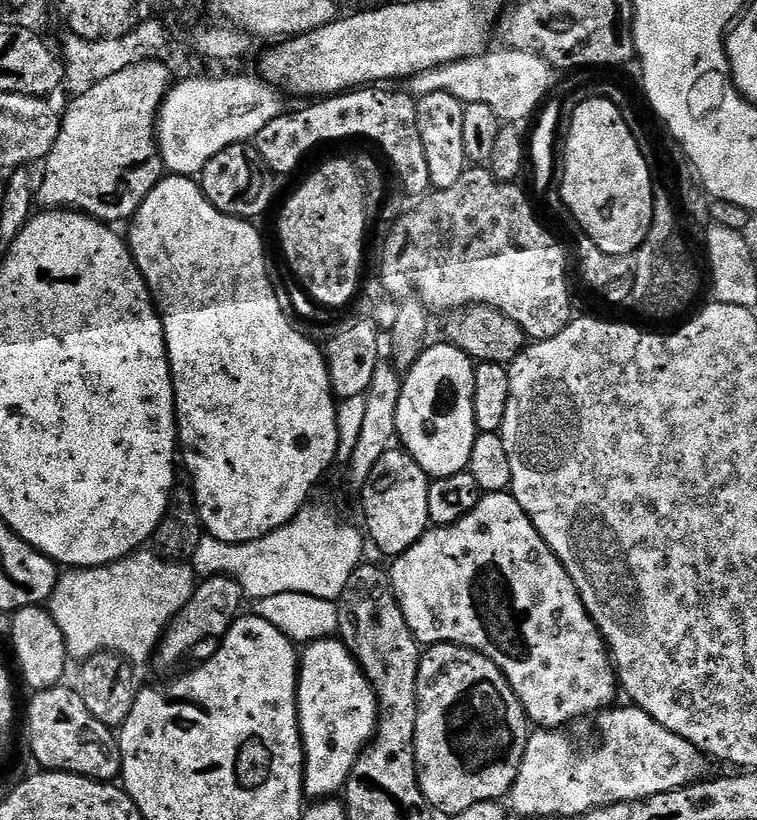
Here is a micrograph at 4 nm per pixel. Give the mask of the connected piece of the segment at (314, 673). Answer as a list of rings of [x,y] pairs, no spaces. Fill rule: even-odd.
[[[336,638],[323,639],[305,647],[305,652],[302,652],[303,663],[298,668],[298,680],[304,684],[306,697],[302,698],[302,694],[296,693],[294,710],[304,712],[303,724],[310,724],[313,730],[318,726],[323,727],[324,736],[333,738],[334,743],[334,747],[326,746],[315,737],[312,738],[310,755],[306,757],[311,760],[311,764],[306,770],[313,776],[318,776],[333,765],[331,762],[332,756],[336,754],[335,750],[347,750],[350,746],[356,746],[356,740],[361,740],[360,736],[364,736],[364,732],[374,732],[377,727],[377,696],[347,646],[343,644],[336,648],[339,641]],[[313,698],[316,704],[304,706],[305,699]]]

